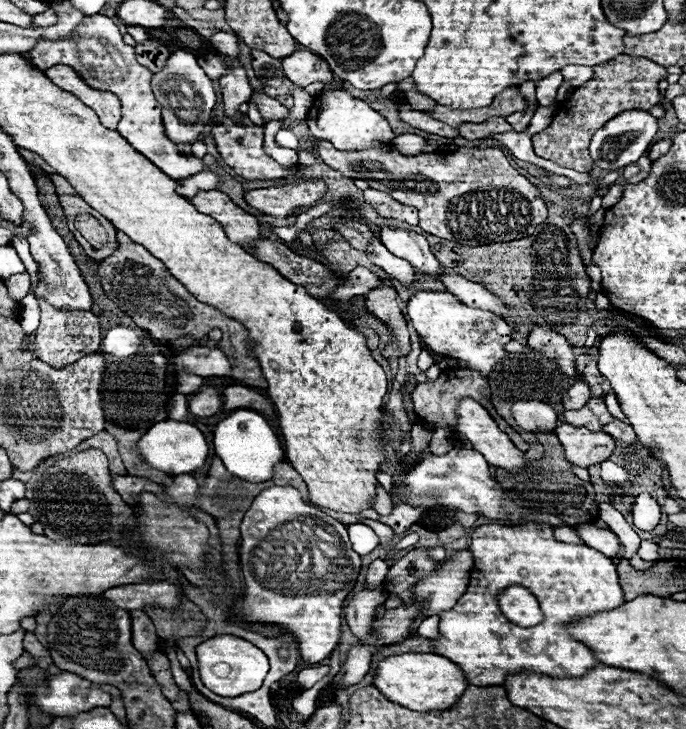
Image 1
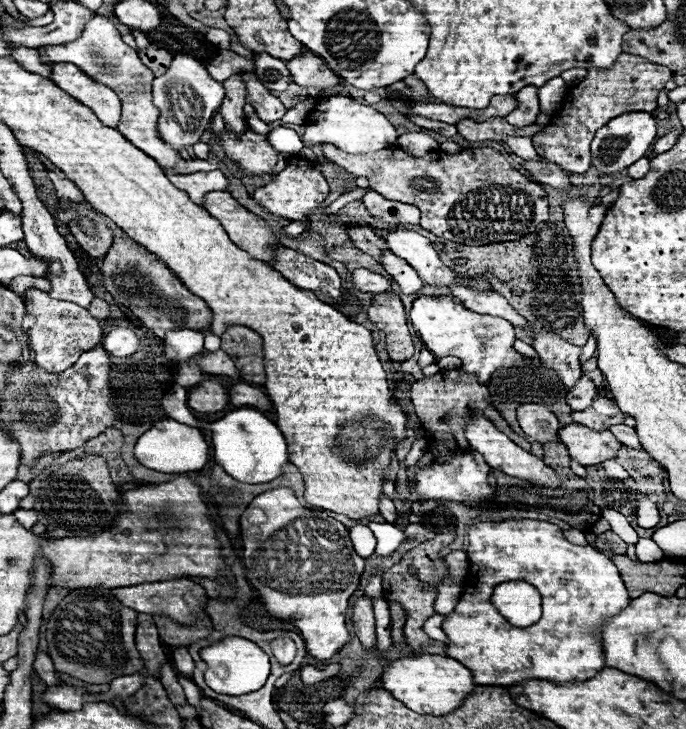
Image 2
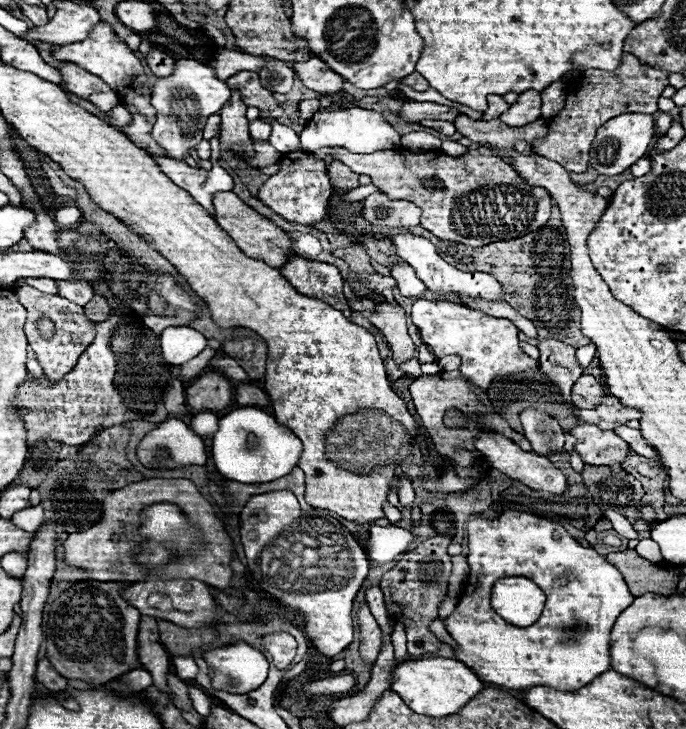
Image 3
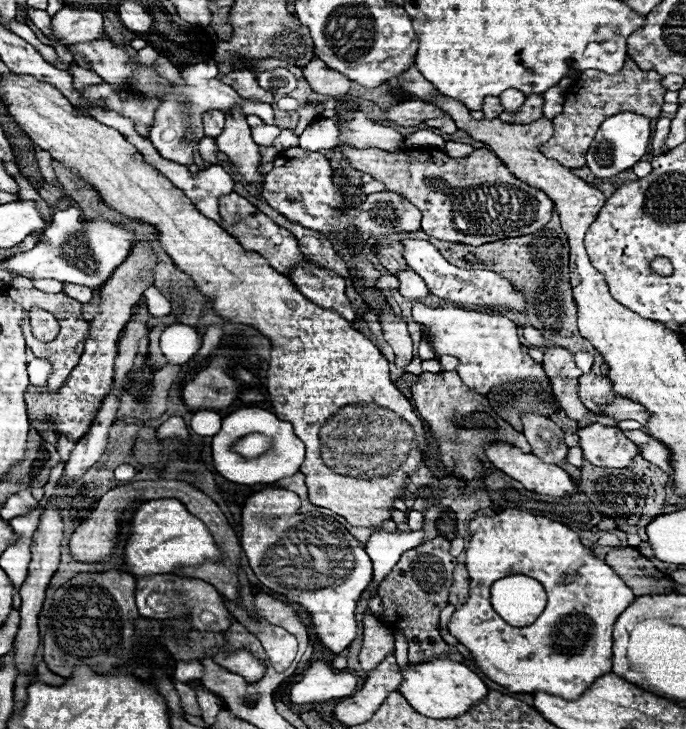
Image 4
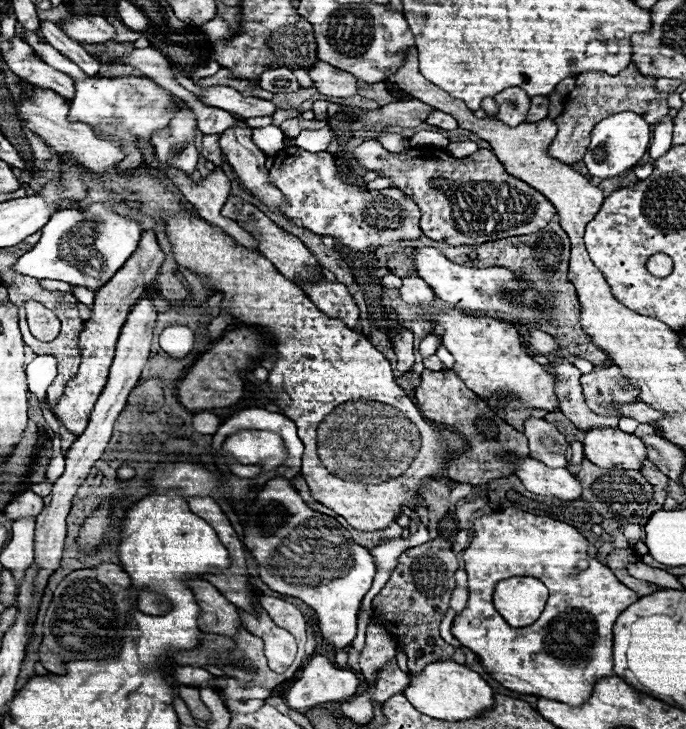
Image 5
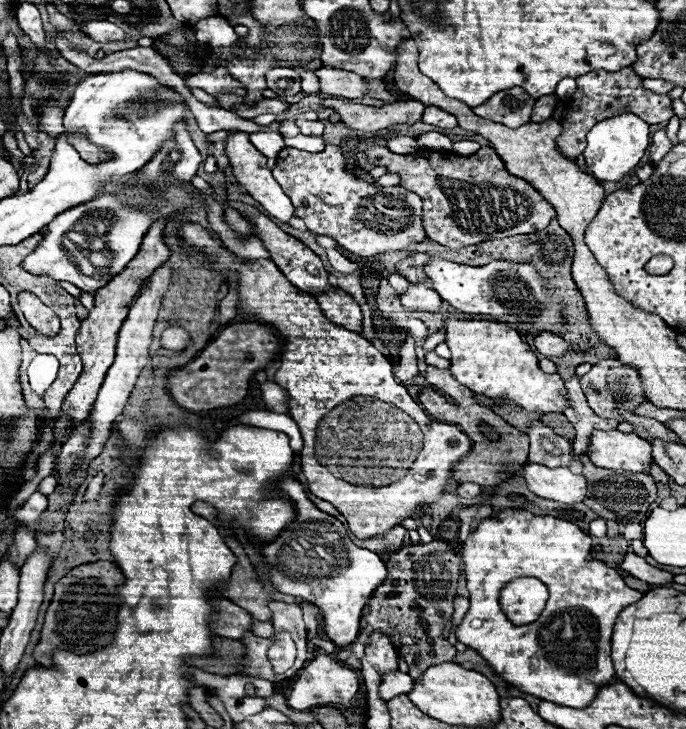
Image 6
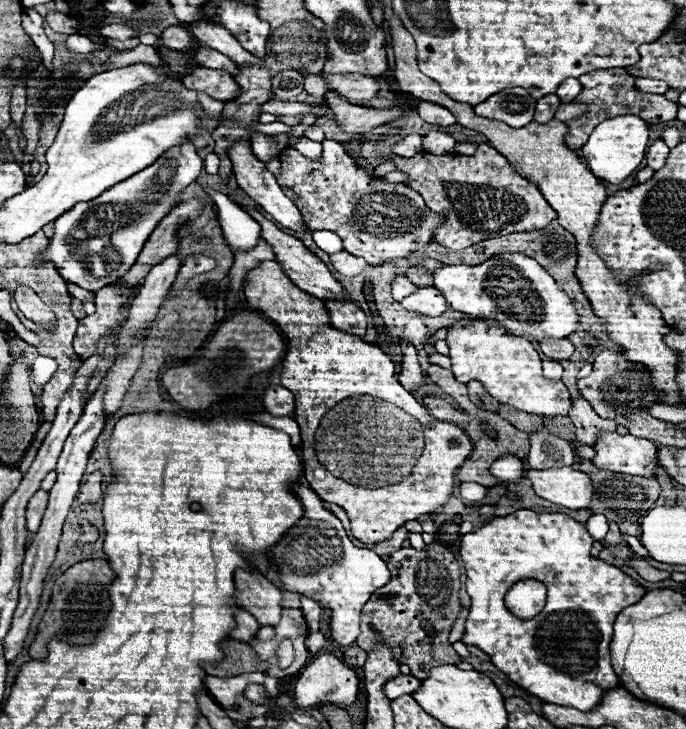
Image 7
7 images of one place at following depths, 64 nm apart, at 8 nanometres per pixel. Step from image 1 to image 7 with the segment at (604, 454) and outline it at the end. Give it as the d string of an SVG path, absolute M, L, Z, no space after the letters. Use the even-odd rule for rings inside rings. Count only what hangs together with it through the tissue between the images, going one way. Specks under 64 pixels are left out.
M602 432L594 450L596 456L592 462L600 470L656 478L654 472L660 464L656 456L656 444L652 440L636 438L630 434L620 436L616 432Z

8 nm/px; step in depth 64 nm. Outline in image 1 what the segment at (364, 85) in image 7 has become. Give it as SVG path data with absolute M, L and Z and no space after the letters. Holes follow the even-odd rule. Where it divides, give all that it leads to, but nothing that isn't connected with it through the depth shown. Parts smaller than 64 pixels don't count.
M298 50L294 56L282 58L282 68L286 72L286 78L290 78L296 86L308 86L312 82L330 84L334 82L334 74L330 72L326 60L320 56L314 56L308 50Z

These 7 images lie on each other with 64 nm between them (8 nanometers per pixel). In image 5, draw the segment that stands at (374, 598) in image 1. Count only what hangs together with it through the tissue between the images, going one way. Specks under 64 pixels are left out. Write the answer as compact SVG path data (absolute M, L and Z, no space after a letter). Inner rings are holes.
M370 620L368 630L366 630L366 646L360 654L360 666L362 674L368 684L374 684L376 674L396 656L396 640L386 632L386 628L374 624Z

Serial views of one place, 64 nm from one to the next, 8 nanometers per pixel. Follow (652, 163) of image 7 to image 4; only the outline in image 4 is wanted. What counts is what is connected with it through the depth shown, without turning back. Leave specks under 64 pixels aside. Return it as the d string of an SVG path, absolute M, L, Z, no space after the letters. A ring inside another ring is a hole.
M662 116L662 118L658 120L656 130L654 130L654 136L652 136L652 154L654 154L654 156L664 154L668 132L670 132L670 118L664 118L664 116Z

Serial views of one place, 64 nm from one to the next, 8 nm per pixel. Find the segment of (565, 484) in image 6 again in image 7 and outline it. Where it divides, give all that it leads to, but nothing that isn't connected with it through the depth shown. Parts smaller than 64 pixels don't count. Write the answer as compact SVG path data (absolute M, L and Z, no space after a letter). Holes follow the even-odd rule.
M566 466L550 470L528 470L526 478L530 478L534 492L544 500L570 510L590 508L594 484L584 472Z

